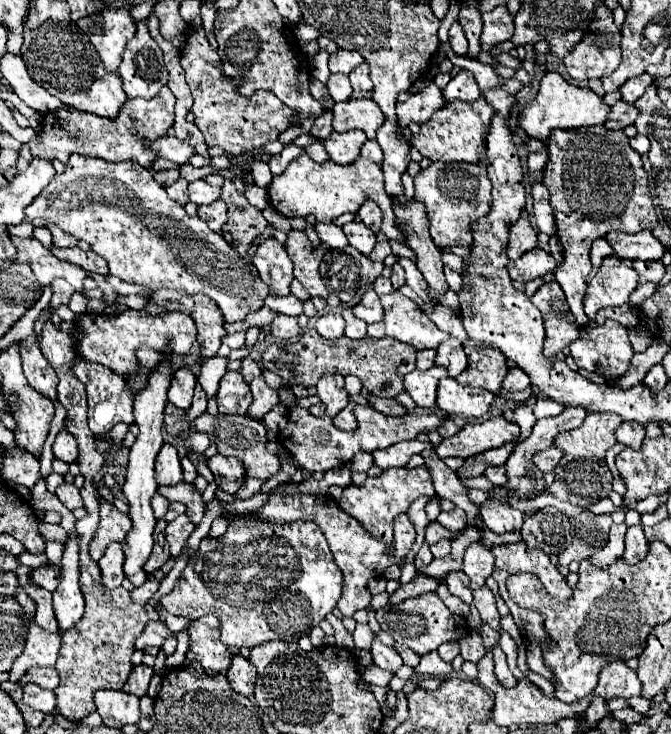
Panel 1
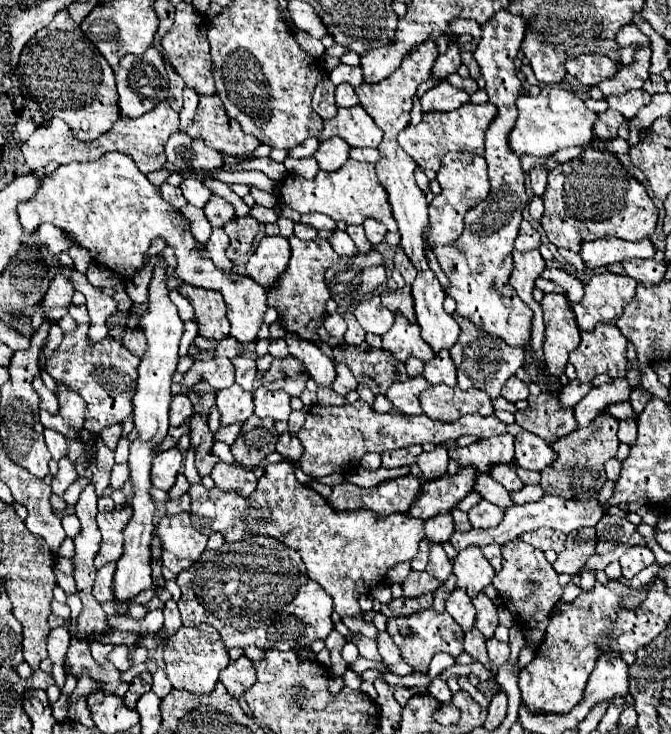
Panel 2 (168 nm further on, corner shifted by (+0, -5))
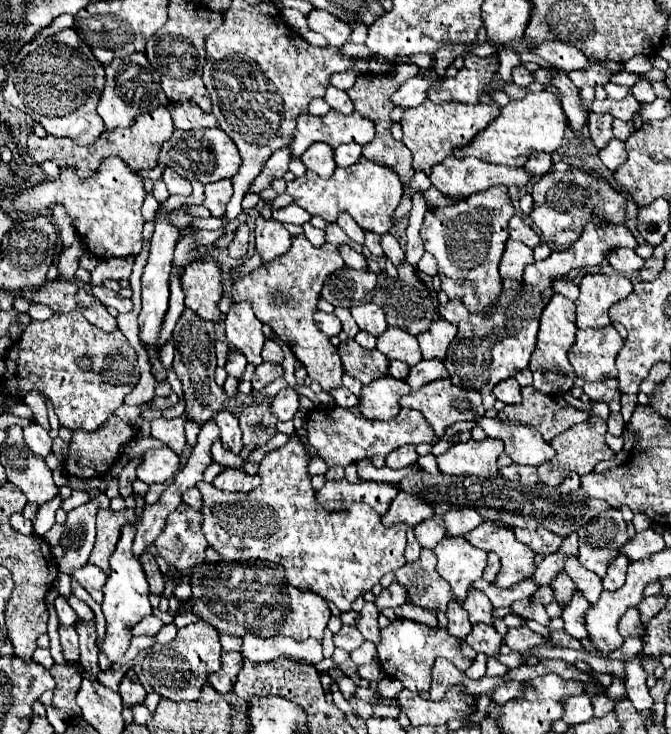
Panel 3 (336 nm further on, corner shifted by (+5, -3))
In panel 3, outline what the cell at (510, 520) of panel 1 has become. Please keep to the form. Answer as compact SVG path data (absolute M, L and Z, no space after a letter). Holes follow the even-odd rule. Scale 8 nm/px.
M460 508L460 510L450 510L444 514L446 530L452 536L462 536L468 530L474 530L484 522L484 518L474 510L474 508Z

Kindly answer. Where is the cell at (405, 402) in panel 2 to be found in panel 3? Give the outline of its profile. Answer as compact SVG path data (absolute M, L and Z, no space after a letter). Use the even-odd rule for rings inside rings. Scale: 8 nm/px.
M386 376L384 380L374 380L374 384L362 388L360 410L366 418L392 420L402 410L400 398L410 392L412 388L406 384L406 380L396 380L392 376Z

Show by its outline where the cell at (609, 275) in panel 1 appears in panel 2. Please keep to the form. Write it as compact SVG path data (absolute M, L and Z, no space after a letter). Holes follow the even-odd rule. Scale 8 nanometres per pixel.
M611 272L595 274L585 284L583 298L573 304L573 312L581 330L589 332L597 324L615 324L623 308L635 298L637 282L629 276Z

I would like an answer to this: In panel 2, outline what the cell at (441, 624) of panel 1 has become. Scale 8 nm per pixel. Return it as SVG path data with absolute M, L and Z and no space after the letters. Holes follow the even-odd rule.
M431 608L423 610L421 614L413 614L409 618L389 618L387 632L393 638L393 642L399 646L403 662L413 666L415 672L427 672L431 658L439 652L447 652L453 658L457 658L463 652L463 630L449 616L449 612L439 614Z

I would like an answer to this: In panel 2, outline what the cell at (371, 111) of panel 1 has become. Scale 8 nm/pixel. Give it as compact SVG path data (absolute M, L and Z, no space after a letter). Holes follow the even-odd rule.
M359 104L351 108L339 108L335 118L323 120L323 130L317 138L327 140L331 136L343 138L353 148L357 146L377 148L383 138L381 128L373 122L373 118Z

